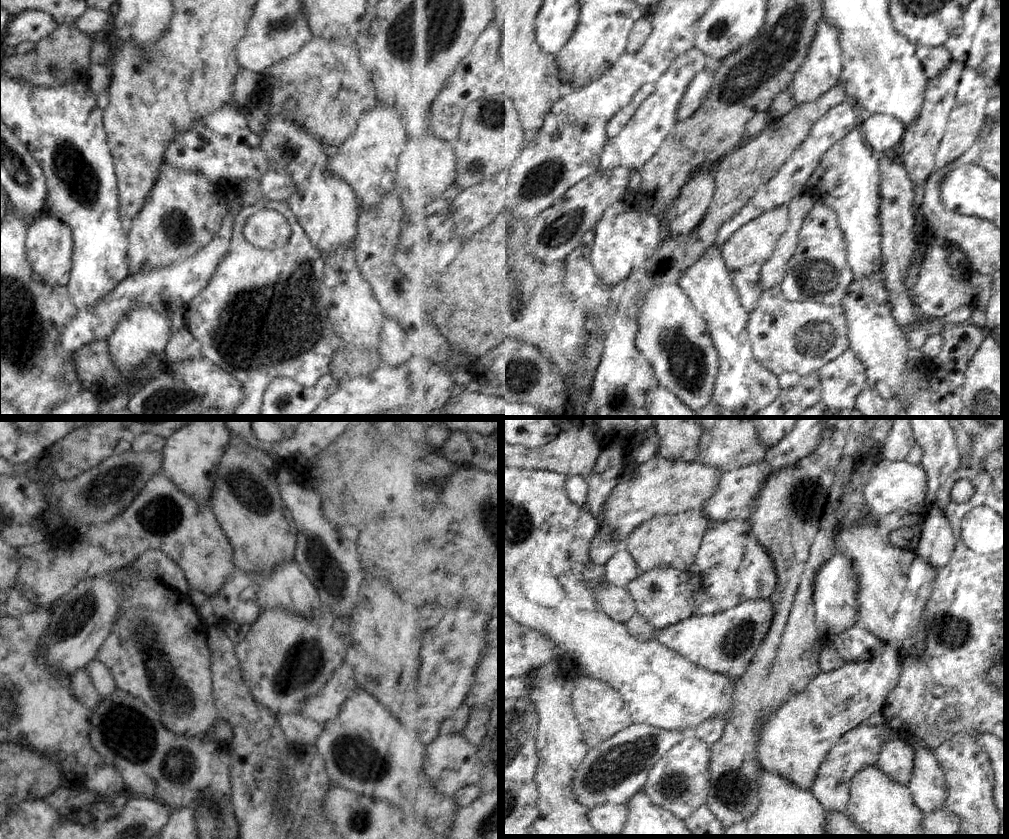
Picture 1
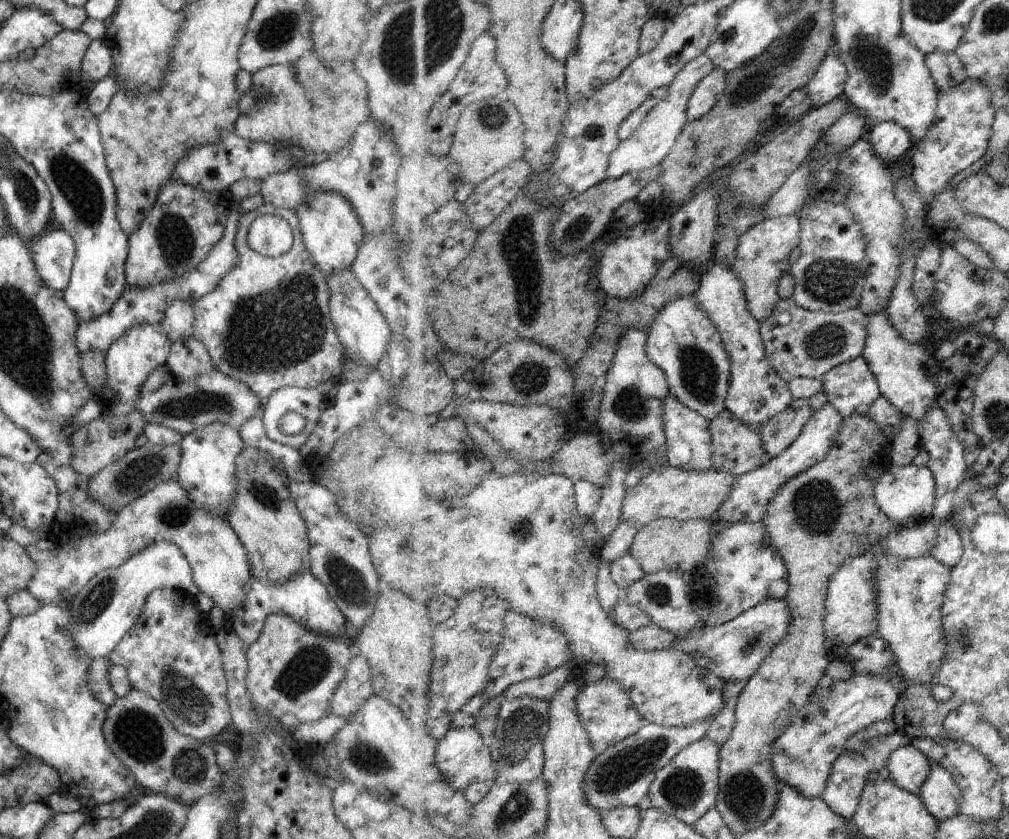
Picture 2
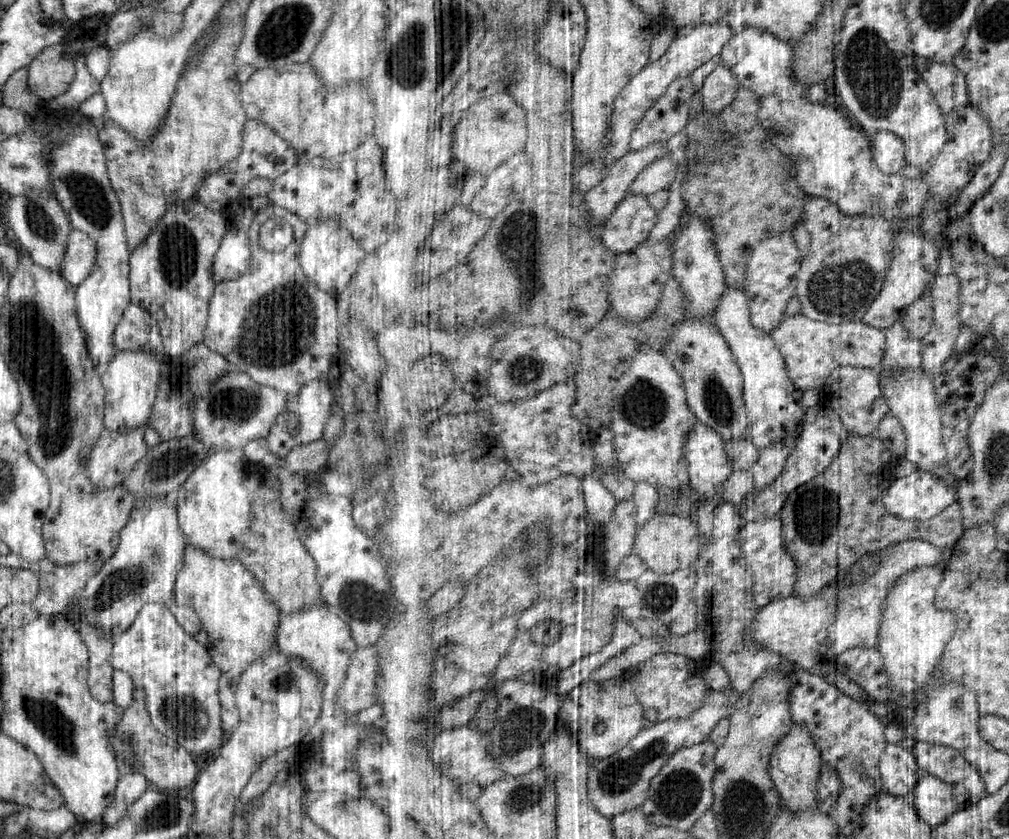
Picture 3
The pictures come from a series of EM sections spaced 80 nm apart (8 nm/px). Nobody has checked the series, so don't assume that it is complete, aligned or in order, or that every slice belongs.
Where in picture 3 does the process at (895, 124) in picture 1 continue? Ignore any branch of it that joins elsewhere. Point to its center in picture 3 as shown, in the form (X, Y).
(888, 150)

